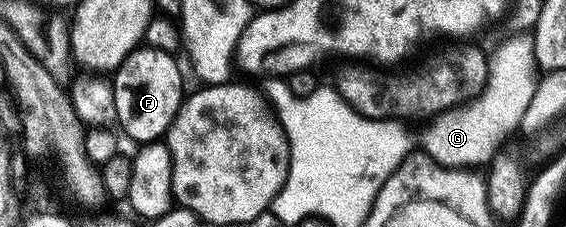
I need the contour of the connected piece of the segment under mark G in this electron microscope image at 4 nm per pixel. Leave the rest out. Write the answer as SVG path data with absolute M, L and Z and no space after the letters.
M514 33L508 37L487 60L489 73L481 93L464 104L442 111L429 122L424 150L443 167L464 169L487 164L506 137L521 126L538 82L537 76L534 77L538 69L535 43L528 33Z

